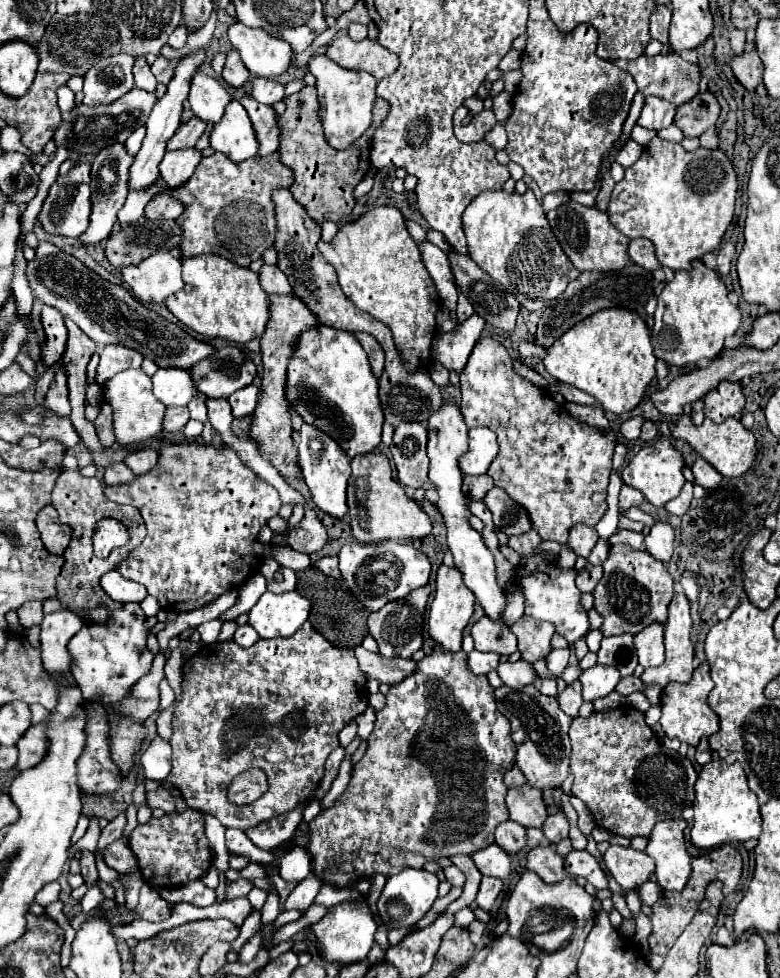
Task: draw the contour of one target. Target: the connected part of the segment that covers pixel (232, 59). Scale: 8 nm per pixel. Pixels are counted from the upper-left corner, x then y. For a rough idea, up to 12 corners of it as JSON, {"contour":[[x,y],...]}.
{"contour":[[235,49],[227,53],[223,79],[235,89],[249,79],[241,57]]}

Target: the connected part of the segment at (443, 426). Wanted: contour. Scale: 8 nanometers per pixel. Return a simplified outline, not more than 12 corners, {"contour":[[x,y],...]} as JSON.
{"contour":[[461,411],[429,417],[429,479],[447,545],[487,617],[501,621],[493,553],[469,523]]}

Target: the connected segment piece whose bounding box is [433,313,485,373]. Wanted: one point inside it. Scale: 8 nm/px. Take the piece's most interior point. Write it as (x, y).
(452, 350)

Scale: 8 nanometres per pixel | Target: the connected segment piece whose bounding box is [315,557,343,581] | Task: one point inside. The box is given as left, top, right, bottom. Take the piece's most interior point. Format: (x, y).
(328, 565)

